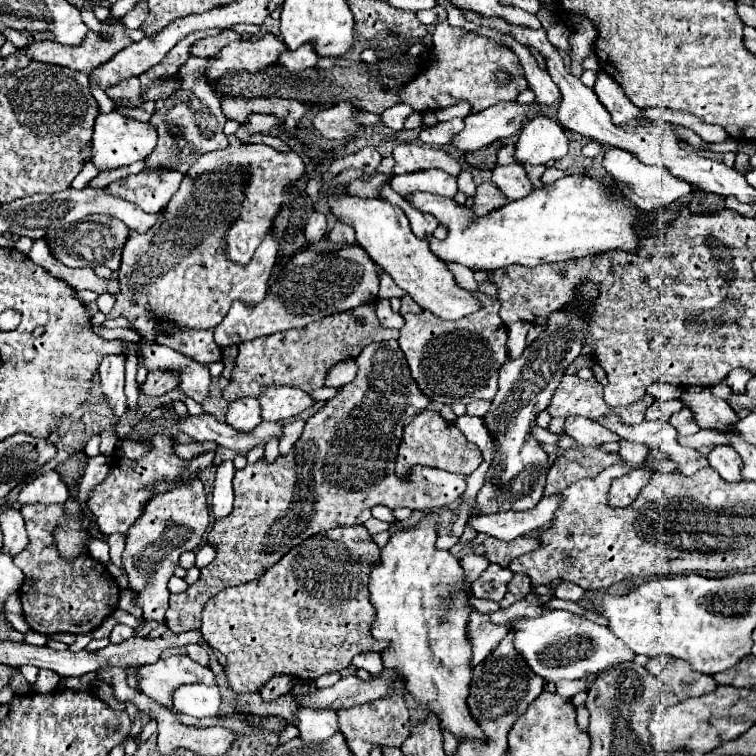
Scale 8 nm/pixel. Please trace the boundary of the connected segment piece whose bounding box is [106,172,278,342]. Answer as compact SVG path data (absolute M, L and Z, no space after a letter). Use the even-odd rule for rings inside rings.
M216 174L216 176L204 176L200 180L182 180L178 192L168 202L166 210L158 218L158 224L150 228L146 234L130 232L130 238L124 246L122 264L118 272L118 284L120 290L114 294L116 302L114 308L106 314L106 318L126 318L130 322L130 328L142 338L156 342L156 332L170 332L172 328L190 328L190 330L210 330L216 328L226 312L230 310L230 304L234 300L246 302L250 306L258 304L268 290L268 278L272 274L272 266L276 264L276 252L278 242L274 240L274 232L270 232L258 250L254 252L252 260L246 266L238 266L230 262L222 248L224 248L224 234L226 228L234 224L238 218L238 212L242 208L242 174Z

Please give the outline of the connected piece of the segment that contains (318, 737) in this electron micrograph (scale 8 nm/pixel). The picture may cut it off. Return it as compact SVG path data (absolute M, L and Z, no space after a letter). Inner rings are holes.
M300 708L294 714L294 726L298 728L298 736L304 742L324 742L332 734L338 732L336 714L330 710L314 712L310 708Z

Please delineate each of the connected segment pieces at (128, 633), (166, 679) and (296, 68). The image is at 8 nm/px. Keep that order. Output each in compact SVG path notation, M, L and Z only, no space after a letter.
M118 624L118 626L114 626L114 630L110 632L110 642L112 644L120 644L122 640L128 640L128 638L132 638L134 636L134 630L132 628L128 628L128 626L124 626L124 624Z
M170 656L154 664L136 666L136 686L142 694L152 698L156 704L170 708L172 692L182 684L214 684L210 668L196 664L188 656Z
M304 44L302 48L298 48L294 52L284 50L276 60L276 64L286 68L288 72L302 72L306 68L312 68L316 62L318 62L318 56L316 56L312 44Z

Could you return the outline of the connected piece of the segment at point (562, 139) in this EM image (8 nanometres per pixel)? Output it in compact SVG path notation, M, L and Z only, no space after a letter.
M534 116L526 122L516 144L516 160L526 164L544 164L558 160L568 152L568 138L564 128L546 116Z

